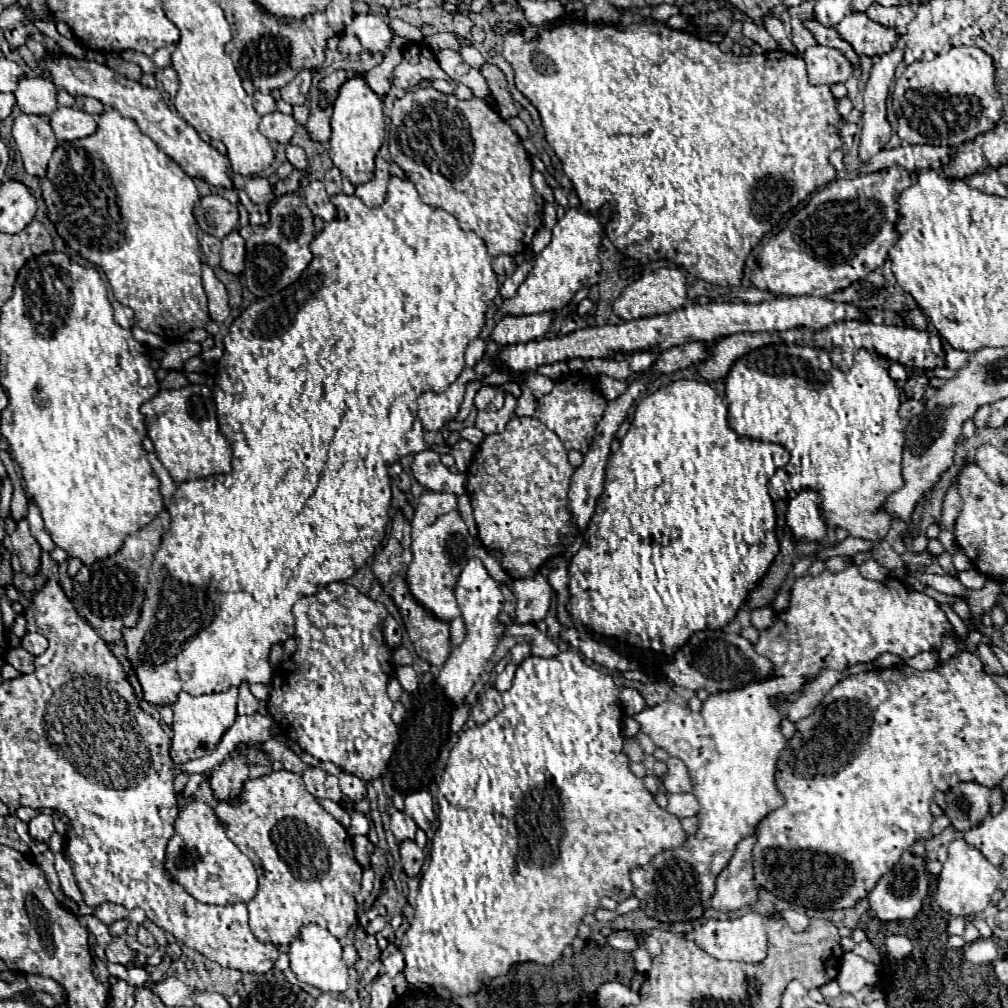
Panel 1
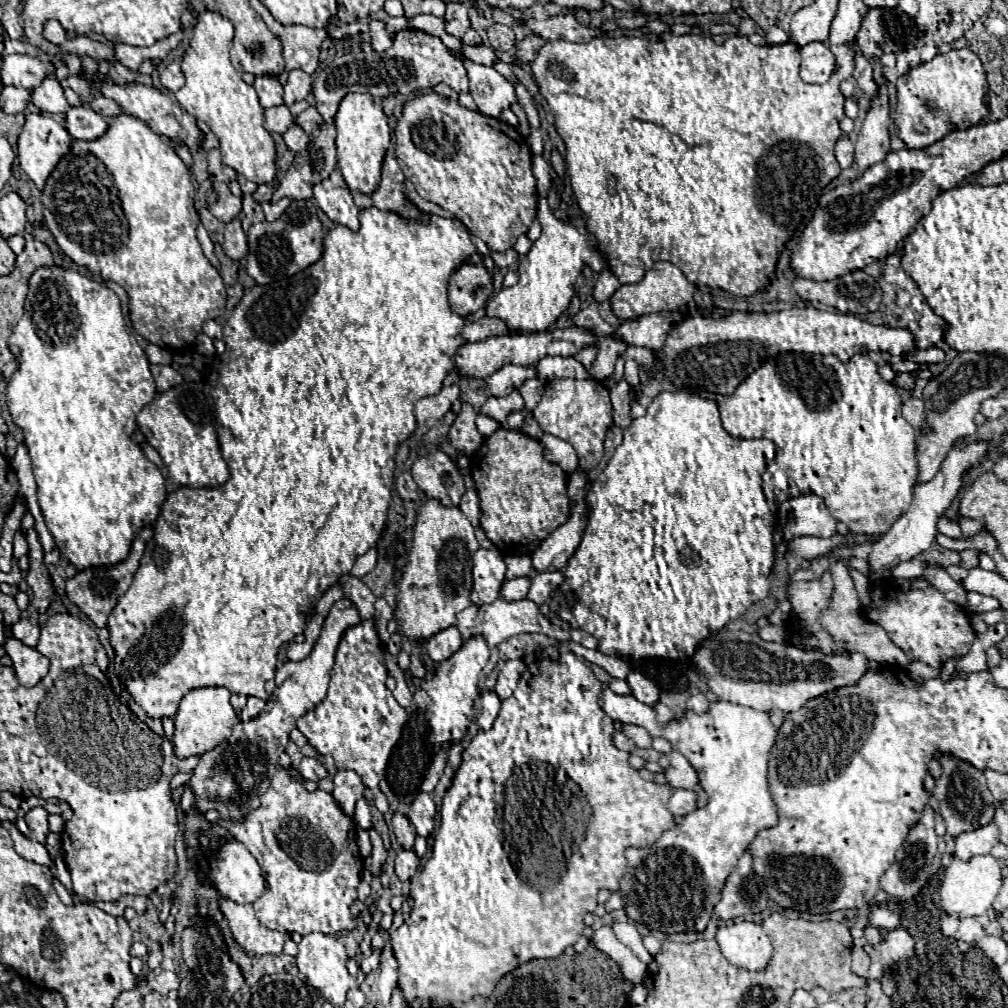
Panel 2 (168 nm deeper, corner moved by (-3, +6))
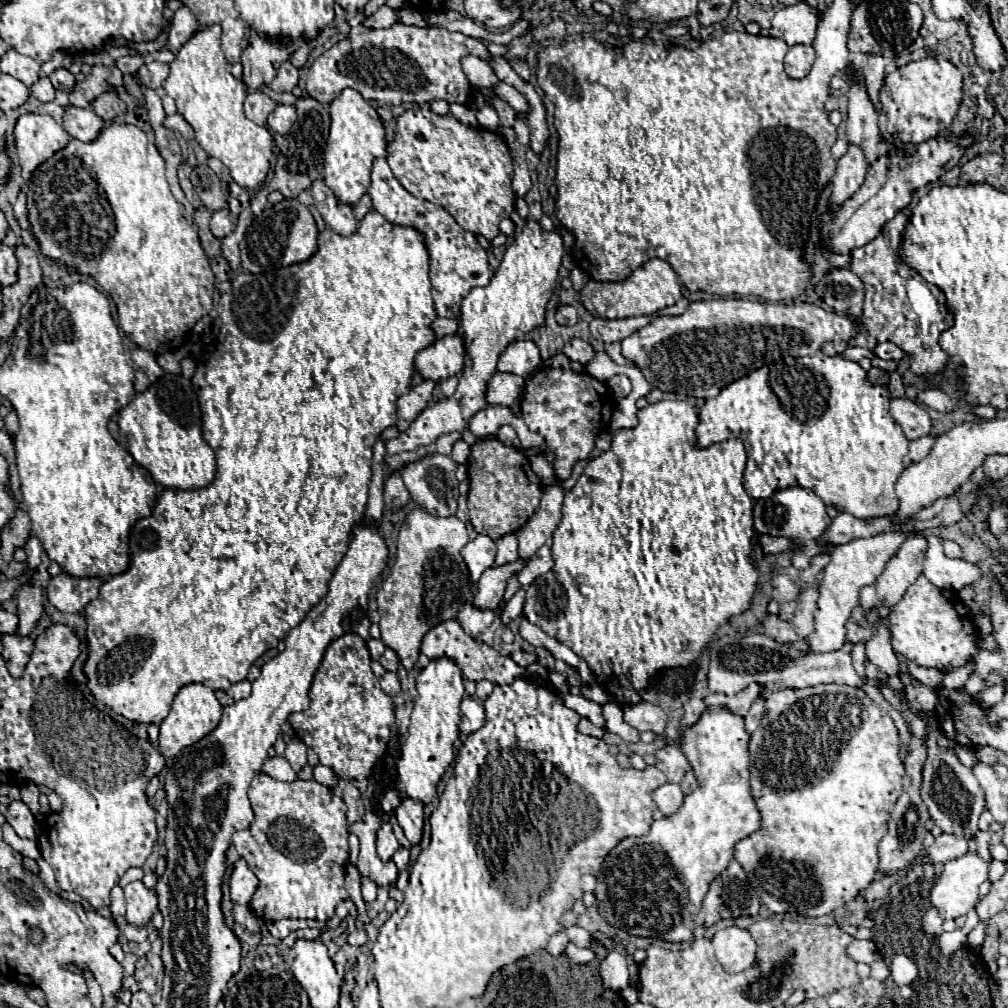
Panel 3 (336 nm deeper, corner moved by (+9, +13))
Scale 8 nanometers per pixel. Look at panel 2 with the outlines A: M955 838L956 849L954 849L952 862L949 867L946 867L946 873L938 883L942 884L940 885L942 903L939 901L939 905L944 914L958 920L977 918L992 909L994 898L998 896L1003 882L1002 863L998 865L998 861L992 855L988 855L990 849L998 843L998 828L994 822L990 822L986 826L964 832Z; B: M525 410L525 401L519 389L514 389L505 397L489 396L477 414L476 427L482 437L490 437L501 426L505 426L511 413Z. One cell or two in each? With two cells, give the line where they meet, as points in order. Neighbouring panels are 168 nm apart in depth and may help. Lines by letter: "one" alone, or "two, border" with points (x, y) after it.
A: two, border (987, 855), (978, 854), (968, 860), (953, 857)
B: two, border (480, 412), (491, 416), (501, 425)

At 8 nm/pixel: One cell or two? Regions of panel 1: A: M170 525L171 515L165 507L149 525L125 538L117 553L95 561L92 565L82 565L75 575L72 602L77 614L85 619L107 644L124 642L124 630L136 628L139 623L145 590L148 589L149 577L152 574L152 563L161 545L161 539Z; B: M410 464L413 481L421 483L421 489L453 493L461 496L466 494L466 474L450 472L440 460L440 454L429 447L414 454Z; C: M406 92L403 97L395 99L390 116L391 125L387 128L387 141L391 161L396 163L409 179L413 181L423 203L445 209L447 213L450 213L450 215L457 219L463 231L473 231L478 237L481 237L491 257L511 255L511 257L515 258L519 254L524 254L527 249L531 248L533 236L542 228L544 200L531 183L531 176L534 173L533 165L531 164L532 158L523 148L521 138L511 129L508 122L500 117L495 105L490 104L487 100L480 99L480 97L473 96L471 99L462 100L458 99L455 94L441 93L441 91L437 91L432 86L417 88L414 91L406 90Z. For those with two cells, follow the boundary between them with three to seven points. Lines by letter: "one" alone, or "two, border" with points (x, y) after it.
A: one
B: one
C: one

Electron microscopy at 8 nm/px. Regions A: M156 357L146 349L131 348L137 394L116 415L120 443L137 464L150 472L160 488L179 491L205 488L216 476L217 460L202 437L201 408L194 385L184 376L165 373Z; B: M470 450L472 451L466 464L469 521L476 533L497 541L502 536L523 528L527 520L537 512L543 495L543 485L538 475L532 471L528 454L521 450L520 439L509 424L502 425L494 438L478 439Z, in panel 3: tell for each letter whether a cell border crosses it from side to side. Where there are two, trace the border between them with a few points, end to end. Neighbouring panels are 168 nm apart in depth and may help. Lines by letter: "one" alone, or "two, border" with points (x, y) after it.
A: two, border (165, 373), (143, 391), (137, 393)
B: two, border (494, 437), (507, 445), (520, 449)

